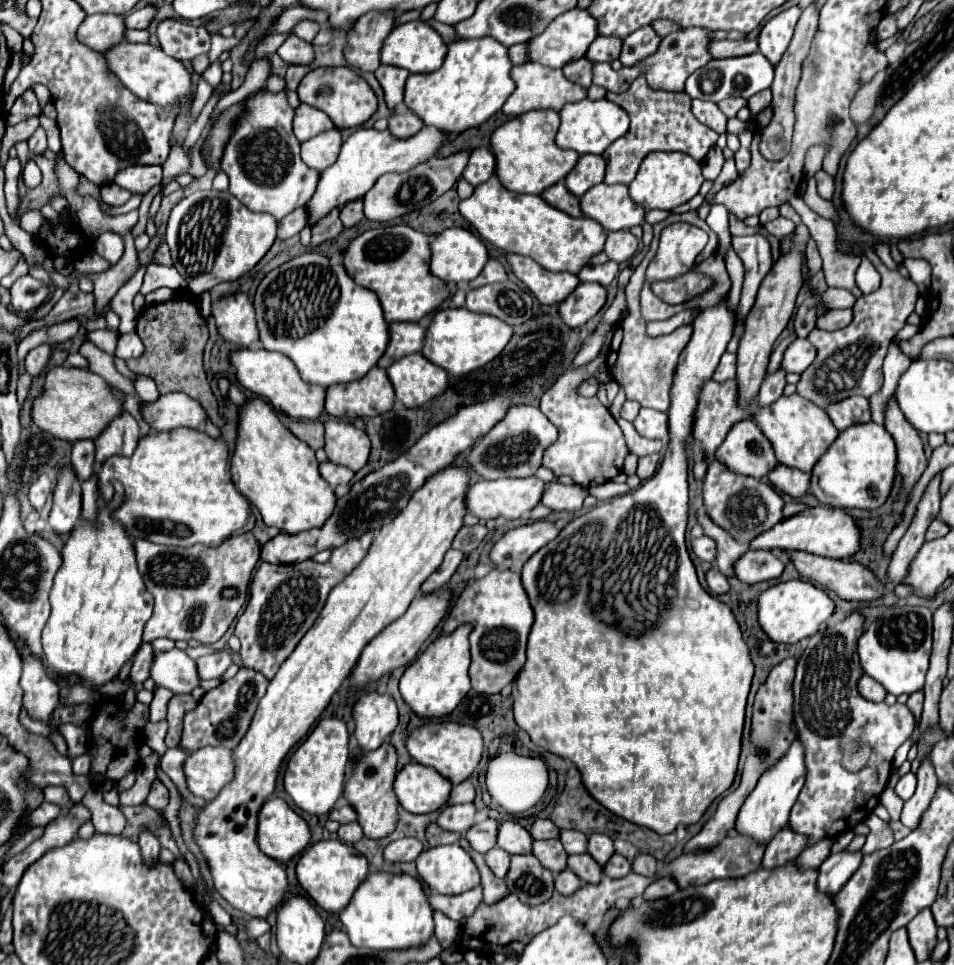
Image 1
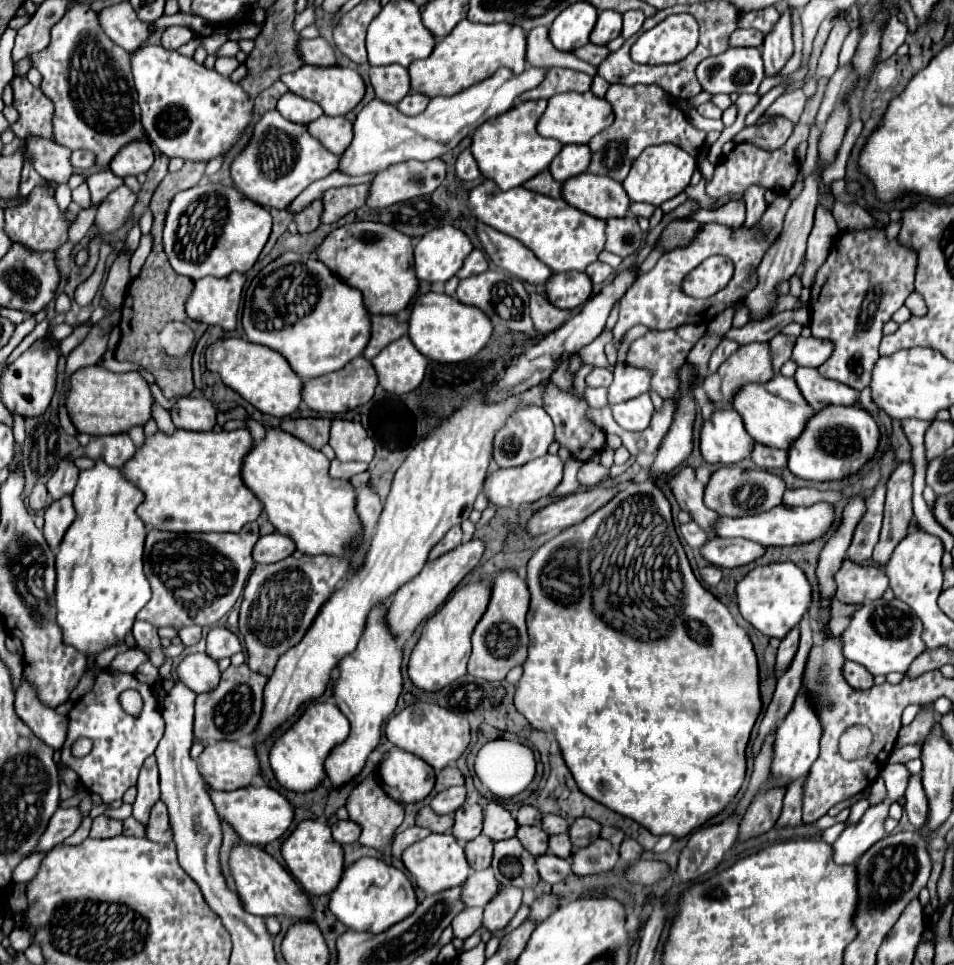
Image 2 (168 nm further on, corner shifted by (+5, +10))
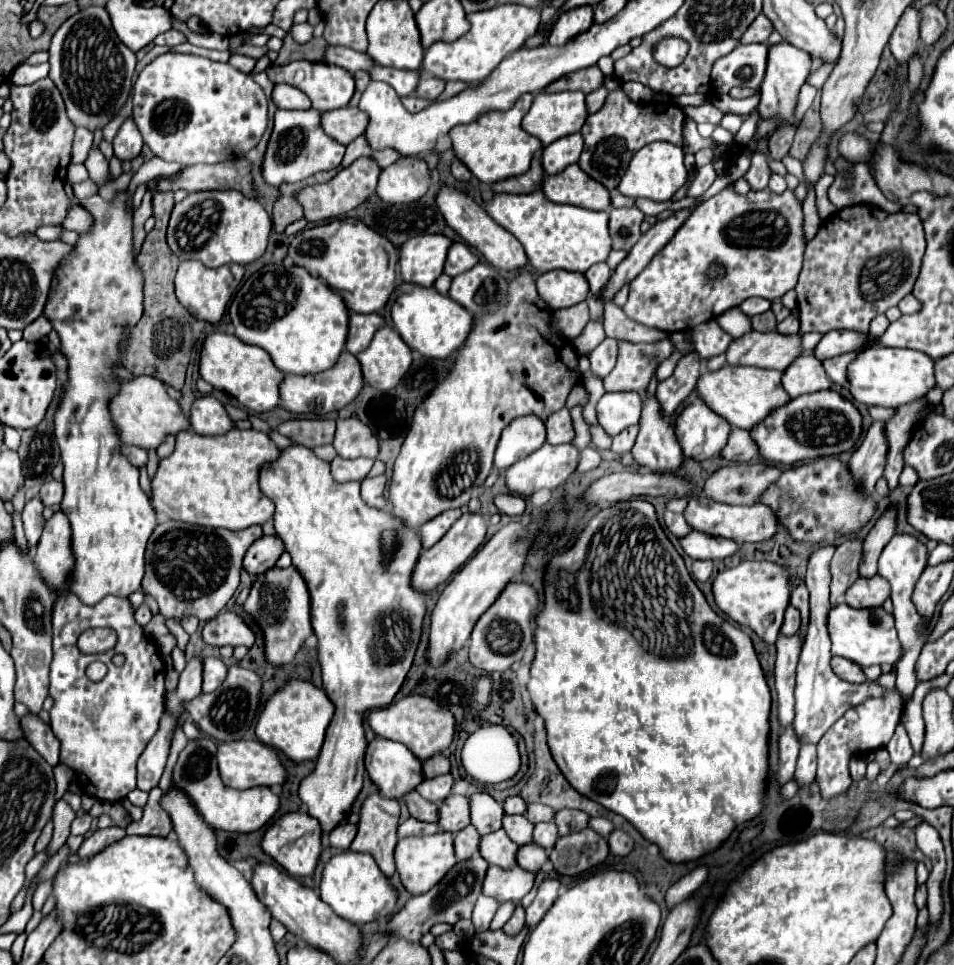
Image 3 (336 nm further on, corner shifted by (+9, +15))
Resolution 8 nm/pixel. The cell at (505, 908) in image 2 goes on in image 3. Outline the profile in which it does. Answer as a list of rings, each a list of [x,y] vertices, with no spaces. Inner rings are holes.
[[[518,905],[518,907],[514,909],[512,917],[508,919],[508,923],[506,923],[502,929],[504,929],[504,933],[508,933],[508,935],[516,935],[522,927],[524,927],[524,907]]]

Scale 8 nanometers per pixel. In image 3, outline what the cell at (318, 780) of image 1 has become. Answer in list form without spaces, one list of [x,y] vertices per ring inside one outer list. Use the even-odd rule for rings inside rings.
[[[290,679],[264,701],[258,715],[256,735],[262,743],[286,753],[286,757],[290,757],[296,763],[316,759],[322,749],[324,733],[328,723],[332,721],[332,715],[334,705],[320,687],[312,685],[310,681]]]

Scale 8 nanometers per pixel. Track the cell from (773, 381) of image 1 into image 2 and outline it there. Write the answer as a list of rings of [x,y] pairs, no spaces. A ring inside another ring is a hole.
[[[776,334],[772,338],[772,342],[768,342],[770,350],[772,350],[772,370],[774,370],[774,374],[778,374],[782,364],[786,360],[790,360],[790,352],[792,352],[794,342],[796,342],[796,338],[790,338],[790,336],[784,336],[784,334]]]

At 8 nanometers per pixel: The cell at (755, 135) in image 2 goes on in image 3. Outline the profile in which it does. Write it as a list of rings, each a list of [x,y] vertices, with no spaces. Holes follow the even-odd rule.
[[[784,127],[780,131],[776,131],[772,137],[770,137],[770,143],[768,143],[768,149],[770,149],[770,157],[776,159],[776,161],[782,161],[790,147],[792,147],[792,141],[794,141],[794,129],[792,127]]]

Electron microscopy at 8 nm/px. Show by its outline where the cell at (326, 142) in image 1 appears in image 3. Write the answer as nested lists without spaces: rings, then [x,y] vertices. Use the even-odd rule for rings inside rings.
[[[342,107],[322,113],[324,131],[342,145],[348,145],[358,135],[362,135],[366,125],[368,125],[368,115],[358,107]]]

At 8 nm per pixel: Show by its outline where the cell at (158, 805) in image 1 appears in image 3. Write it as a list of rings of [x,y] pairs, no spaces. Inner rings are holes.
[[[160,787],[150,791],[150,799],[144,807],[144,815],[140,821],[134,821],[126,827],[128,835],[170,835],[172,833],[172,821],[168,819],[166,811],[160,805],[162,791]]]

